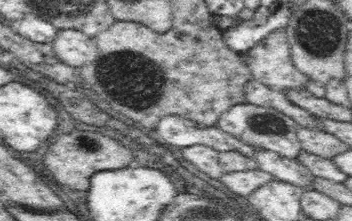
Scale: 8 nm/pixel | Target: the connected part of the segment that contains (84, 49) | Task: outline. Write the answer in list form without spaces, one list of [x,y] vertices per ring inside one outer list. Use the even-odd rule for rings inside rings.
[[[59,30],[51,44],[60,61],[78,68],[93,59],[97,51],[94,39],[78,30]]]

